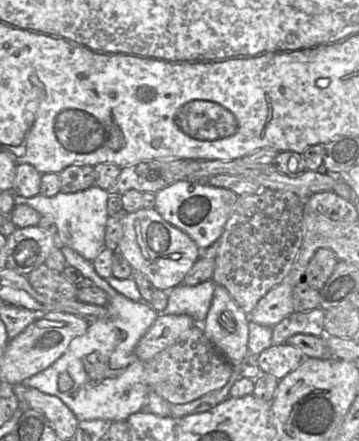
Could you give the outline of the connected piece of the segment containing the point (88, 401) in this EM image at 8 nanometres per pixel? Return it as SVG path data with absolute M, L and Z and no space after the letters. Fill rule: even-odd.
M61 246L67 265L78 269L85 278L93 281L109 296L108 319L89 324L82 336L74 338L65 353L45 370L26 379L22 384L38 389L44 394L58 397L76 416L78 421L107 420L120 421L144 406L149 387L146 384L144 363L135 355L138 341L155 322L159 313L144 301L132 301L117 292L106 279L97 274L93 262L83 258L68 246ZM67 372L73 380L73 387L67 392L58 389L60 374Z

